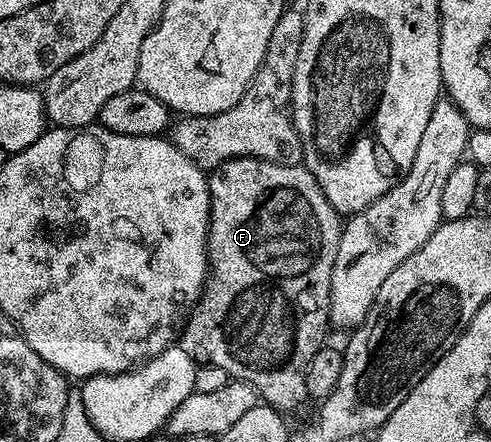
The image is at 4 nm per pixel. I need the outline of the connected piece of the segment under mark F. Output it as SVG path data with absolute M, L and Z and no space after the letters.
M235 158L224 162L208 174L208 191L212 197L212 211L208 225L208 281L204 284L204 292L199 302L187 315L179 335L178 344L198 364L218 364L218 368L226 368L229 379L237 382L249 382L256 389L257 395L275 410L289 412L296 410L304 401L309 401L307 390L307 372L314 356L325 345L324 333L330 330L330 280L334 272L334 260L338 256L338 244L342 229L341 215L326 200L322 188L314 180L314 176L303 164L299 166L283 166L277 162L267 162L257 158Z

